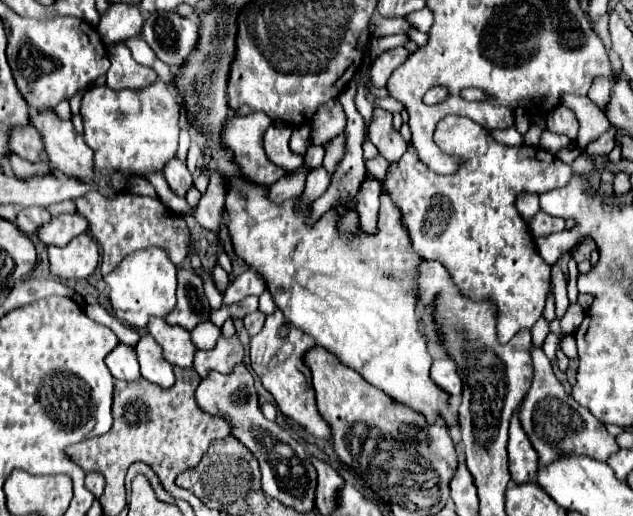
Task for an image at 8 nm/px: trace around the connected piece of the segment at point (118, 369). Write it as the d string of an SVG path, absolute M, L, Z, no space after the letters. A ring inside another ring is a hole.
M118 344L106 358L104 358L110 374L116 380L138 380L140 378L140 368L136 360L136 348Z

